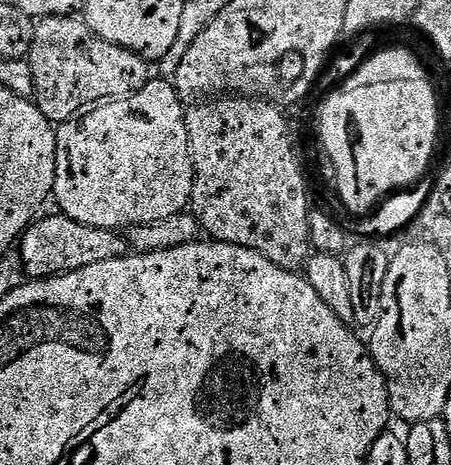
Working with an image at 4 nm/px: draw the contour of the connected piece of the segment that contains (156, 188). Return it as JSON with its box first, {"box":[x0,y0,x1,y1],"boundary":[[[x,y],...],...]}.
{"box":[52,77,193,231],"boundary":[[[153,77],[146,83],[143,89],[139,89],[134,95],[129,95],[126,99],[115,99],[112,101],[106,101],[100,105],[94,106],[92,109],[86,110],[84,113],[77,116],[75,119],[68,119],[67,122],[60,124],[56,128],[57,133],[57,164],[55,165],[55,185],[53,186],[52,198],[57,199],[60,214],[66,215],[68,219],[74,219],[79,221],[83,225],[88,227],[98,227],[104,231],[117,231],[118,229],[125,229],[121,227],[145,227],[148,223],[161,223],[164,219],[173,219],[181,210],[190,206],[193,197],[193,155],[189,152],[189,138],[187,137],[187,125],[185,124],[185,113],[187,107],[186,104],[181,102],[181,99],[177,96],[177,89],[173,86],[172,82],[168,78]]]}

